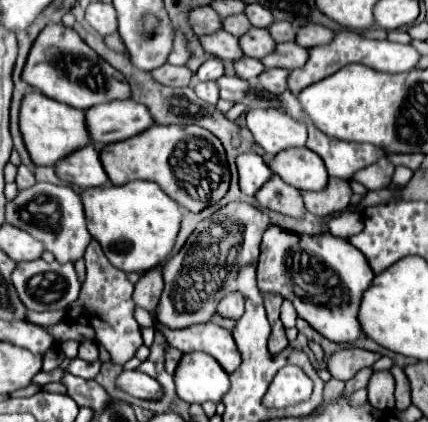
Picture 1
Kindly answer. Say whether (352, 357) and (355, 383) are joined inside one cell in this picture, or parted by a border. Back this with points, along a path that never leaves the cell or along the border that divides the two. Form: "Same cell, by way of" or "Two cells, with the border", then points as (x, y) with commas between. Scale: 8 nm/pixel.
Two cells, with the border (345, 382), (348, 382), (350, 379), (352, 379), (352, 377), (355, 377), (362, 369), (373, 366)

